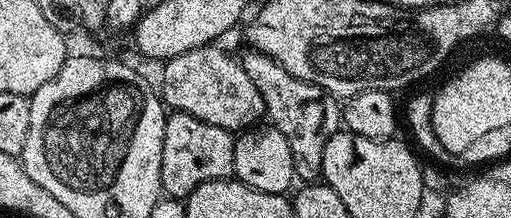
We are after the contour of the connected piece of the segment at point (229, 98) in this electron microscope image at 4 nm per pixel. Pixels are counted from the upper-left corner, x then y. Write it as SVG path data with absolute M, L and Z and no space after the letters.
M216 44L195 48L186 54L178 54L163 65L158 92L169 109L192 114L210 122L210 126L222 126L233 134L251 129L265 119L266 109L262 94L258 94L250 74L246 74L243 63Z

